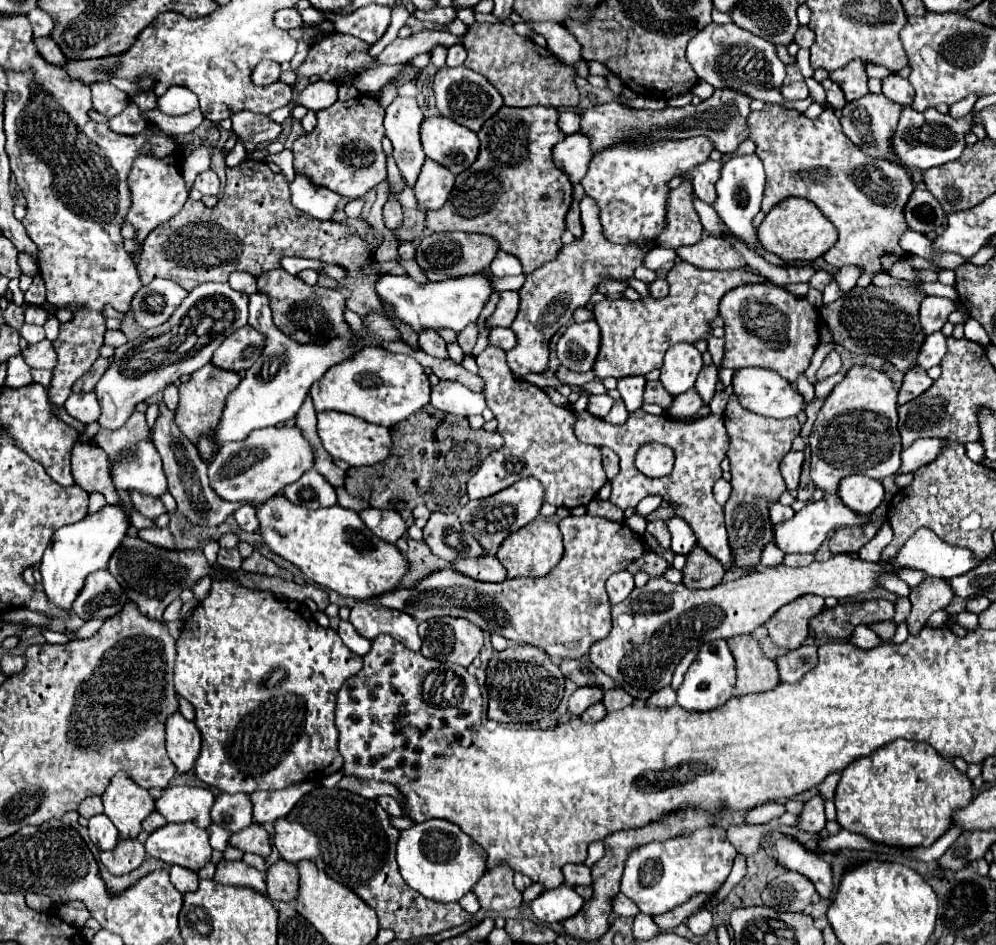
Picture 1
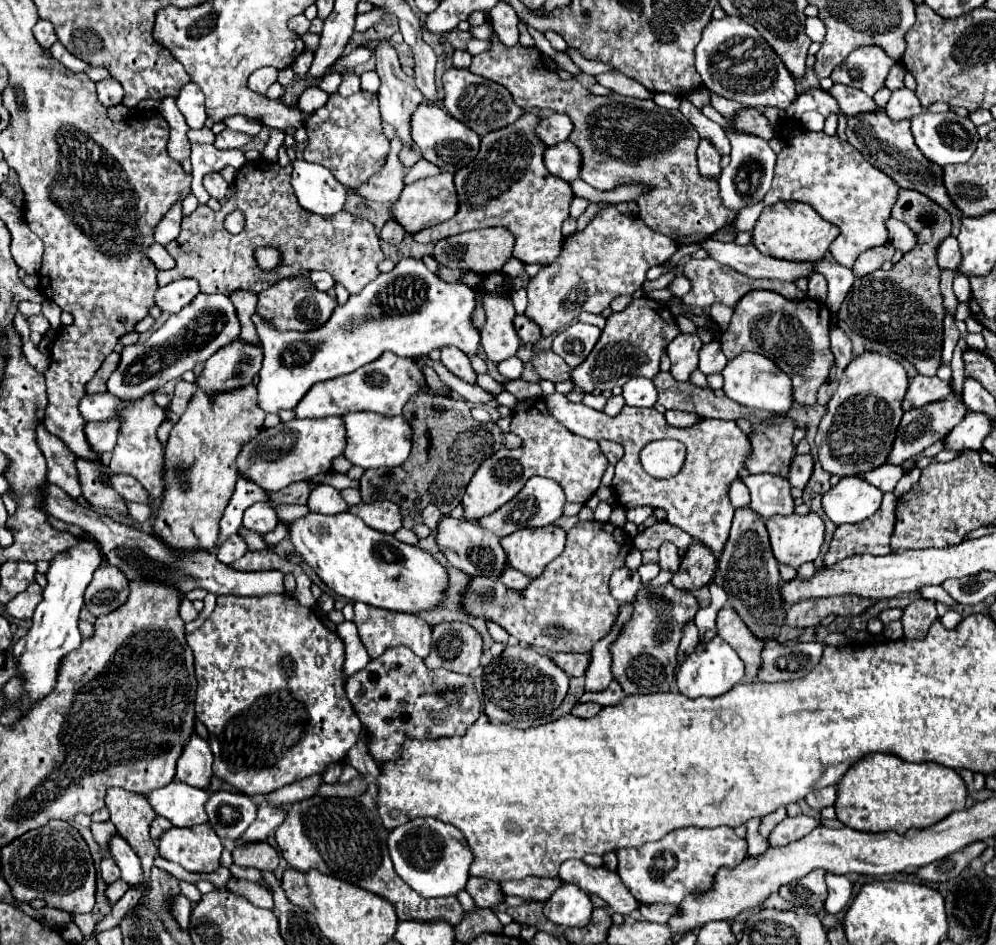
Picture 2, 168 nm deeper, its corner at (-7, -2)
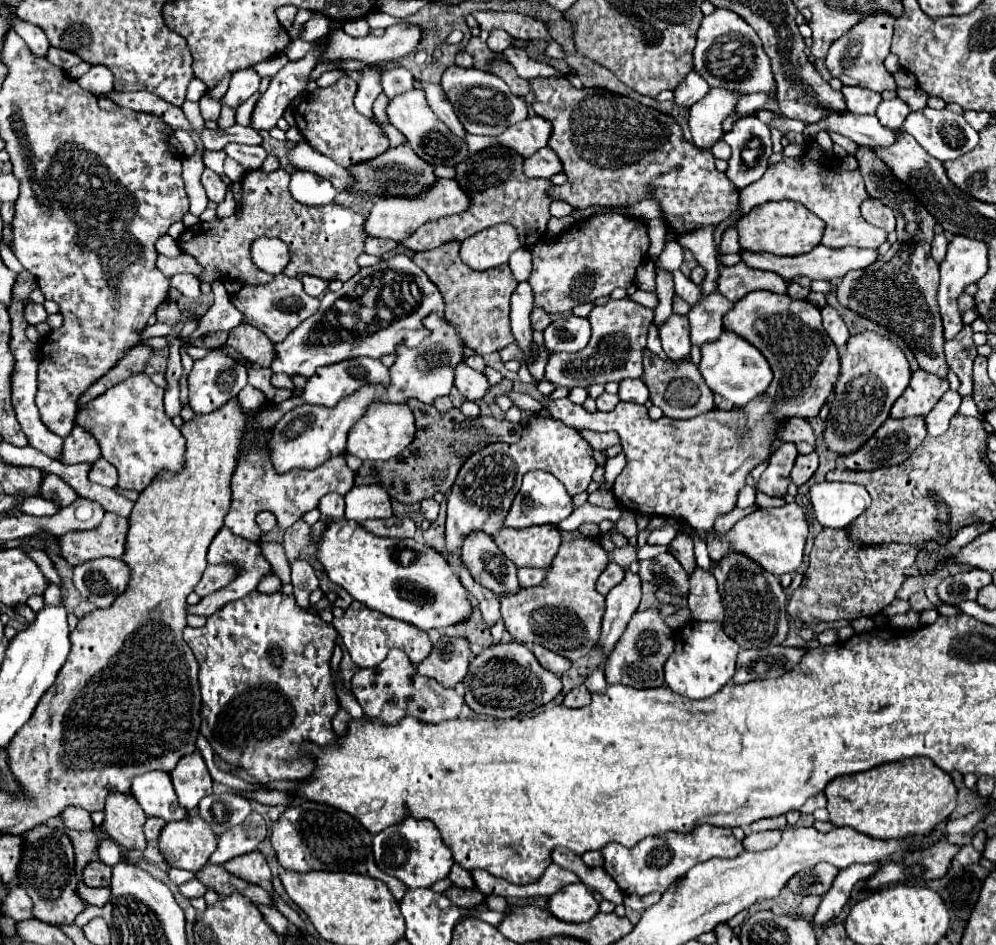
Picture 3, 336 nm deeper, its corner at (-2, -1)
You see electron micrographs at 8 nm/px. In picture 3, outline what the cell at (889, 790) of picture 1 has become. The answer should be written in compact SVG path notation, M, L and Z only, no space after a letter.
M910 758L904 762L890 762L882 764L878 768L872 768L868 772L858 772L852 776L838 776L834 778L826 790L828 798L828 812L830 812L830 822L834 826L850 826L862 834L868 834L872 838L904 838L904 836L924 836L930 834L940 822L948 820L950 814L956 808L956 786L942 768L934 766L928 758Z

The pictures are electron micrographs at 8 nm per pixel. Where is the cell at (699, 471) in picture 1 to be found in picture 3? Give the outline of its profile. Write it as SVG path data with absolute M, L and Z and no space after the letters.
M750 292L742 300L734 304L734 308L722 318L724 330L734 332L736 336L744 338L752 346L756 346L768 360L774 380L768 386L768 396L758 396L754 402L746 404L744 408L732 410L710 410L690 420L674 420L662 416L660 420L650 420L646 406L632 404L632 402L618 402L612 412L586 412L582 406L564 400L548 400L542 408L556 420L562 420L566 426L576 430L592 430L592 432L618 432L622 440L622 450L626 454L626 466L622 474L614 482L614 496L618 502L636 512L656 514L664 518L678 518L686 520L694 530L708 532L714 528L718 516L728 514L736 506L738 492L746 486L746 476L770 456L770 448L774 442L774 422L778 418L800 416L810 418L816 416L822 404L828 400L840 372L838 350L830 338L824 336L820 308L810 304L808 300L792 300L786 294L774 292Z

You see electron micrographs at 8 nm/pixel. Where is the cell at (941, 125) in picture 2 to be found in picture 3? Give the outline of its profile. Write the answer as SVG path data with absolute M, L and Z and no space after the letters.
M930 106L918 110L918 112L910 112L908 118L904 120L902 126L908 134L914 136L914 140L936 160L946 162L946 160L954 160L966 152L970 152L976 144L978 144L978 132L964 120L962 114L950 112L950 110L934 110Z

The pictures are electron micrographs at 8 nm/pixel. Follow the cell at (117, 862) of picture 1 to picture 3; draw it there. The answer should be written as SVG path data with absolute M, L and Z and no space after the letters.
M94 860L84 868L86 886L94 886L94 888L110 886L110 876L112 876L112 868L100 860Z

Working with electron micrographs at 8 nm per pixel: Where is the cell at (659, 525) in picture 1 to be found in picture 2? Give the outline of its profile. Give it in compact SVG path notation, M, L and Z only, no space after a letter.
M663 543L661 549L659 549L659 567L661 567L663 571L677 573L679 563L681 563L681 557L679 557L679 553L677 553L677 547L675 547L673 543Z

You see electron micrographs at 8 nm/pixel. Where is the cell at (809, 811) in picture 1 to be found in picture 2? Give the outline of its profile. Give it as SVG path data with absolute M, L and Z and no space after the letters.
M799 815L795 819L787 817L783 823L779 823L771 835L769 835L769 845L771 847L783 847L791 841L797 841L797 839L803 839L813 827L817 827L819 821L813 819L813 817L807 817L807 815Z

